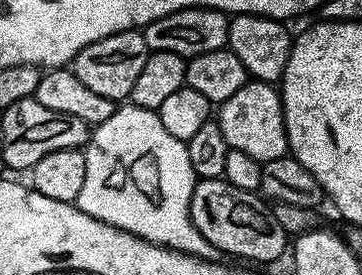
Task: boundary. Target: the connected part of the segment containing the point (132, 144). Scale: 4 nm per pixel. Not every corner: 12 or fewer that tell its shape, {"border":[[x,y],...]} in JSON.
{"border":[[118,106],[92,128],[76,206],[213,259],[186,140]]}

